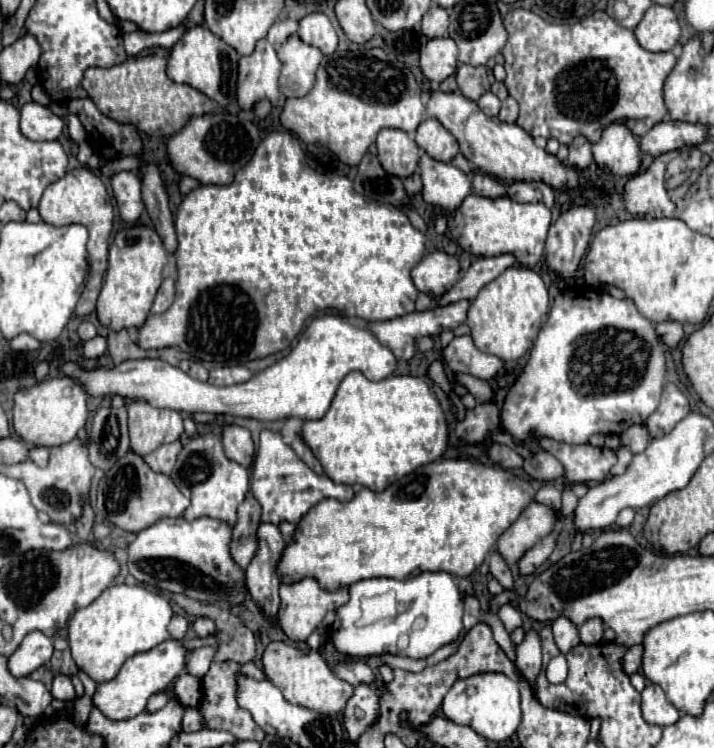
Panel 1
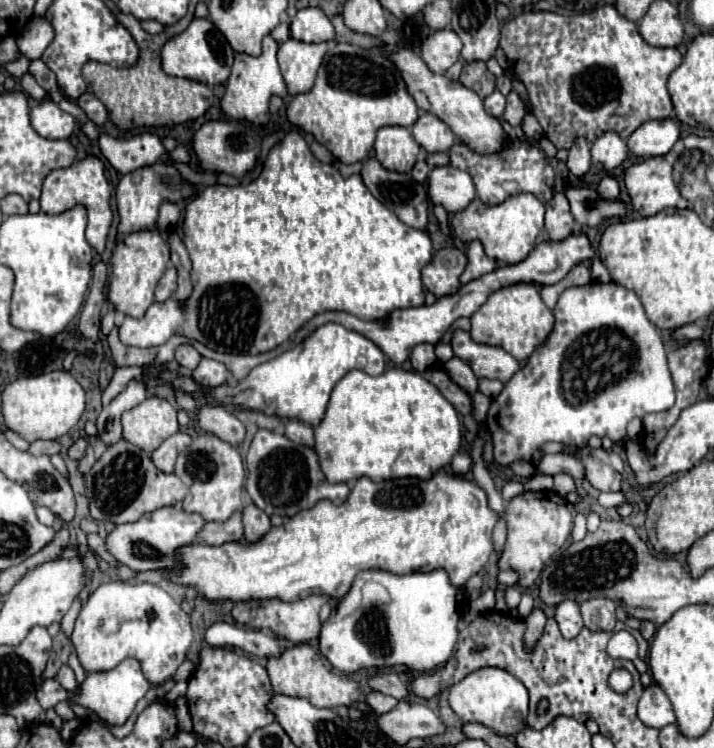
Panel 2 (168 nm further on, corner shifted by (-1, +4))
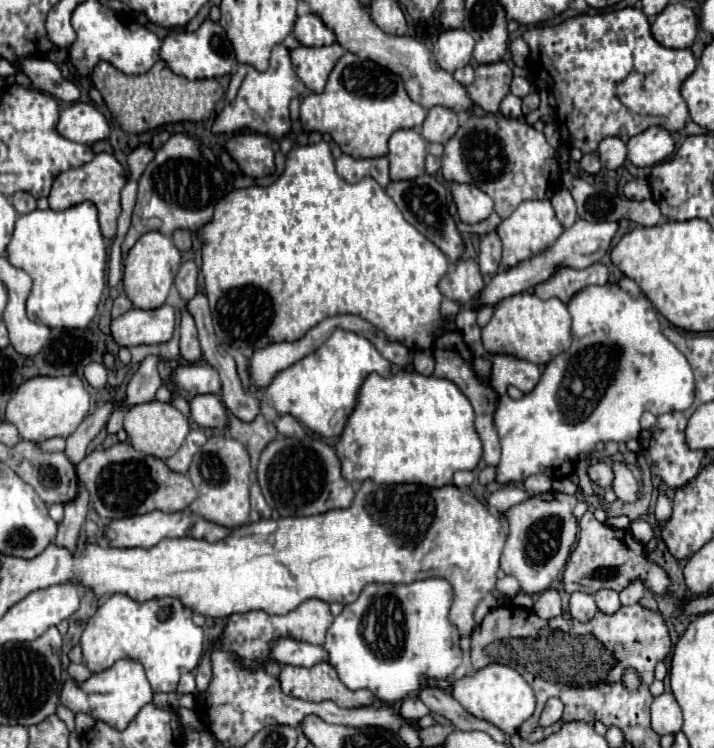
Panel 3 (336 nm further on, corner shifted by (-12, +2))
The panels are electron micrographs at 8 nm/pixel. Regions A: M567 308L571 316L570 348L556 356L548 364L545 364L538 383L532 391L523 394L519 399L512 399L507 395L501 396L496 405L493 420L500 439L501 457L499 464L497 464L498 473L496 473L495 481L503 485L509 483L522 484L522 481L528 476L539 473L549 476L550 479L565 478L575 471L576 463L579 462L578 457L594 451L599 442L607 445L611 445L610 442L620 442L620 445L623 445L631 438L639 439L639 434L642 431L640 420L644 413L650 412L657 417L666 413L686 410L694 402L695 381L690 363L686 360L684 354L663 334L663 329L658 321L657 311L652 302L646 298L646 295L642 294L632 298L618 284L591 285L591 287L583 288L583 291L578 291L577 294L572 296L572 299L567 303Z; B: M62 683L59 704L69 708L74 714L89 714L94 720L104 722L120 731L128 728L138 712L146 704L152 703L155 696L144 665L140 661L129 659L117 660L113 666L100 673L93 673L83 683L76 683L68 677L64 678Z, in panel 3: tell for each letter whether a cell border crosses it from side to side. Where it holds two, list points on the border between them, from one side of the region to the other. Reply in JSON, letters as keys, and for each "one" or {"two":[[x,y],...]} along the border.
{"A":"one","B":"one"}

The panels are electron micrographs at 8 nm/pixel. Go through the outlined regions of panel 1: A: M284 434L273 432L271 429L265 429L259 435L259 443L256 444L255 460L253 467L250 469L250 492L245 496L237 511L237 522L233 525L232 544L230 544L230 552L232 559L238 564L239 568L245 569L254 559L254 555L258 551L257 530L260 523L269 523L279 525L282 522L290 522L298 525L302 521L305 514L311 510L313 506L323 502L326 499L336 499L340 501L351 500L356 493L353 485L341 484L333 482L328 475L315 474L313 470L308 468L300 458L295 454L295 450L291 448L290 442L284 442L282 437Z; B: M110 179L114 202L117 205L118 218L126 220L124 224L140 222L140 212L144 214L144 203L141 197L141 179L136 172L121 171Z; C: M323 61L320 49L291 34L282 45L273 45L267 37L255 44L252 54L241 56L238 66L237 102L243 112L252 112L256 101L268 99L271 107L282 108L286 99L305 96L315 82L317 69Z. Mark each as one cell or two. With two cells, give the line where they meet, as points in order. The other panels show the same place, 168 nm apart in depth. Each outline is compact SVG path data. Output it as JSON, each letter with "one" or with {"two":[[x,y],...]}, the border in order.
{"A":{"two":[[250,492],[260,505],[260,519],[262,522]]},"B":"one","C":{"two":[[276,46],[276,55],[281,65],[278,88],[287,98]]}}

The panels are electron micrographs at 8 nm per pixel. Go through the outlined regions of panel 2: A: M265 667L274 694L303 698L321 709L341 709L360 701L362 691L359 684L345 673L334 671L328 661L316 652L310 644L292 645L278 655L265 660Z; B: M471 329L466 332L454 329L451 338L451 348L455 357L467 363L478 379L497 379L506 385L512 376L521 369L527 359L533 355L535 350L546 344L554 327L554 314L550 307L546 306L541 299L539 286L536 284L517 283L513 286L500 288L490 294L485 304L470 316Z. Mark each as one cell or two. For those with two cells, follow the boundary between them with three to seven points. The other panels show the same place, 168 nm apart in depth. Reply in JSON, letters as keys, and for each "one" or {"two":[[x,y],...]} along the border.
{"A":"one","B":{"two":[[468,331],[473,340],[499,346],[508,351],[522,364]]}}

